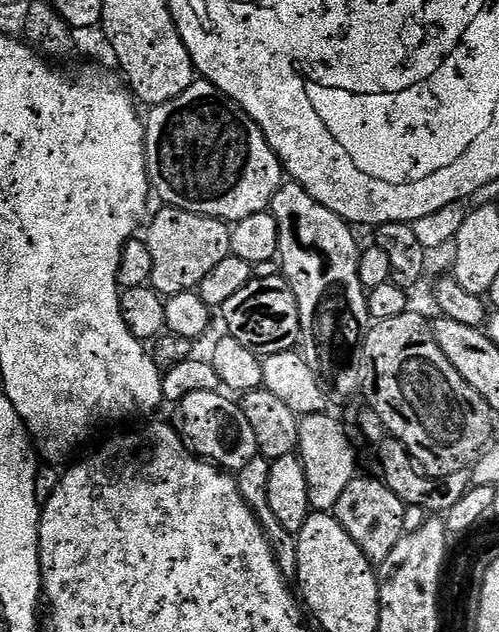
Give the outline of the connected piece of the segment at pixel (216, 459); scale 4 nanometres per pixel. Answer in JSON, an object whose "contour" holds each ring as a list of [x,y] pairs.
{"contour":[[[209,391],[185,395],[185,399],[177,405],[177,428],[191,452],[212,465],[218,465],[224,471],[238,471],[246,467],[253,458],[260,456],[259,443],[257,435],[253,433],[252,424],[249,423],[249,419],[245,419],[242,408],[236,402],[234,405],[230,396],[223,396],[227,395]]]}

